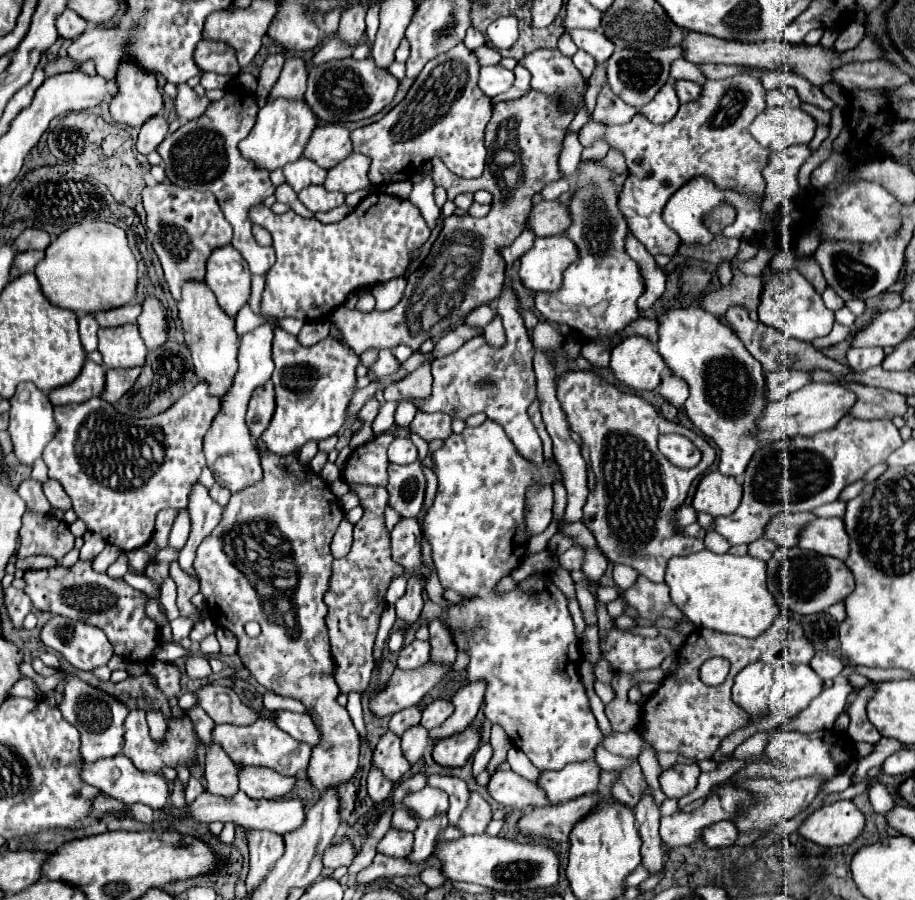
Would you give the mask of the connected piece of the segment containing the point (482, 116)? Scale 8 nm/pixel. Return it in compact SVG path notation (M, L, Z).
M464 44L432 58L410 86L406 98L382 120L356 128L350 138L354 152L372 160L368 178L374 186L412 178L422 162L440 156L460 178L478 178L486 166L484 128L492 116L492 98L480 92L476 80L480 62Z

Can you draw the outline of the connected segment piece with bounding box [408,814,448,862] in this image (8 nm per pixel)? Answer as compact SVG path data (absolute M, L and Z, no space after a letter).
M436 814L430 820L420 820L418 828L414 830L414 850L408 856L408 860L424 862L434 852L434 846L436 846L440 832L444 828L448 828L448 816L446 814Z

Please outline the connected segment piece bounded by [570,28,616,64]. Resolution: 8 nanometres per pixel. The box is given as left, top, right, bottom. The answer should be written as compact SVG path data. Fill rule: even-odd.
M576 28L576 30L570 32L570 36L580 50L594 56L596 62L600 62L600 64L604 64L612 56L612 52L616 50L612 40L608 40L604 36L604 32L600 32L600 30L580 30L580 28Z

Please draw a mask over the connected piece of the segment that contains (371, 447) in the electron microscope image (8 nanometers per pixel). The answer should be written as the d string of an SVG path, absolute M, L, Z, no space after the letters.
M384 432L374 440L362 444L348 458L344 478L354 484L370 484L370 486L386 486L388 482L388 446L392 444L394 434Z

